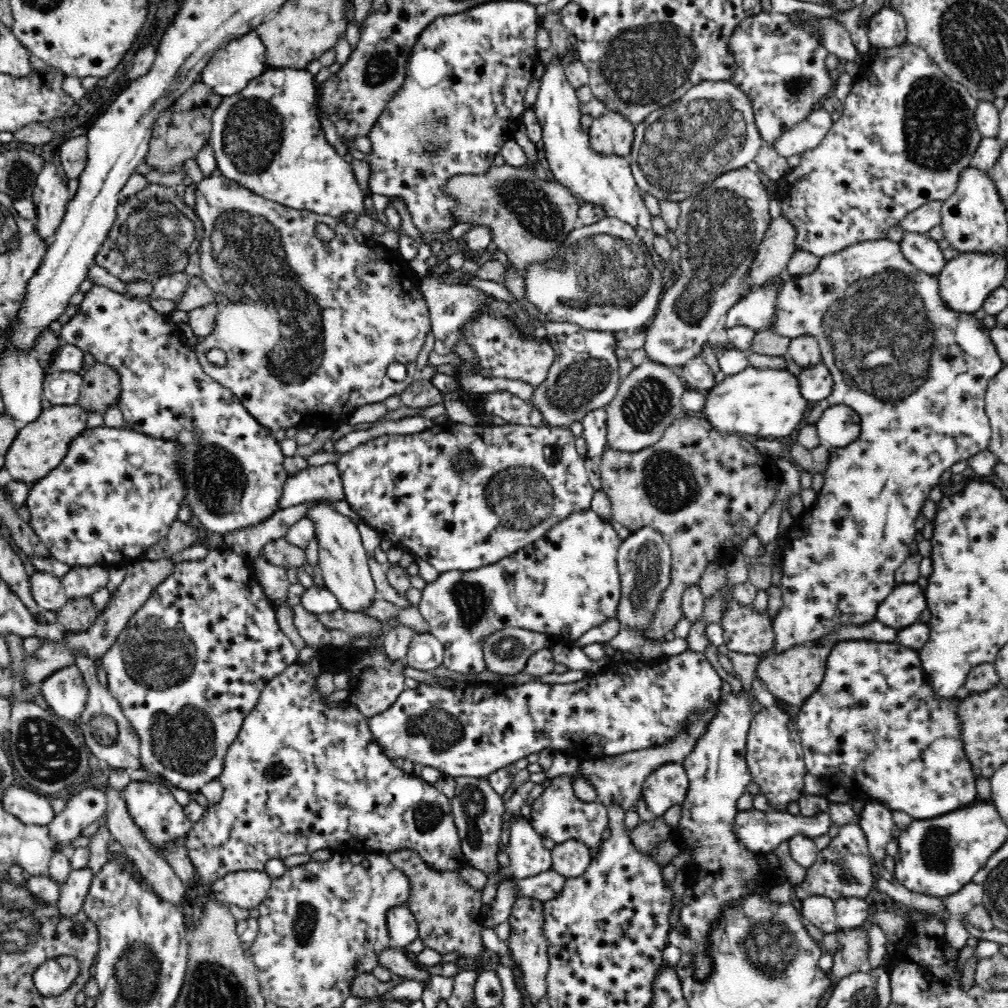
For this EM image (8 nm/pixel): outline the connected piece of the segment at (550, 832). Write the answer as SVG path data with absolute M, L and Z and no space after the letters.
M560 774L546 782L542 796L532 802L533 812L529 817L534 829L541 836L548 836L560 844L567 840L576 840L584 843L586 847L596 848L602 842L602 832L609 826L607 807L599 802L584 802L580 800L573 787L570 774Z

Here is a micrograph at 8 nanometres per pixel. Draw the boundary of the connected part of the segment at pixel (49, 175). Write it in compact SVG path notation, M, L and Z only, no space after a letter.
M44 163L40 174L37 176L31 200L34 201L36 208L37 234L47 244L53 241L54 234L60 227L61 220L64 217L66 204L71 200L66 184L62 180L62 176L58 174L58 168L53 163Z

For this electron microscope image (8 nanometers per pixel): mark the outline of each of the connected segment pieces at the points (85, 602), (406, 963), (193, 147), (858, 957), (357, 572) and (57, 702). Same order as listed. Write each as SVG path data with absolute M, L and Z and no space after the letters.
M82 596L82 598L68 598L62 608L55 613L57 619L66 631L88 630L90 624L96 620L99 610L96 609L91 596Z
M392 946L382 951L379 964L389 968L395 977L419 982L424 989L427 987L432 977L426 968L414 964L408 956L403 954L401 949Z
M200 79L182 96L179 96L153 124L152 138L149 140L149 151L144 158L144 163L150 170L162 173L174 173L182 168L187 160L195 160L204 145L208 145L212 130L212 113L221 103L223 96L216 94Z
M841 929L837 933L837 943L840 945L840 950L834 953L834 965L831 970L833 983L858 972L862 964L869 961L866 930Z
M324 503L312 505L308 509L307 517L312 520L318 538L323 586L334 594L340 609L365 612L375 599L379 598L379 594L369 569L368 553L362 545L358 526L349 516L340 514Z
M76 665L58 669L42 683L42 695L53 714L74 723L85 710L88 688Z

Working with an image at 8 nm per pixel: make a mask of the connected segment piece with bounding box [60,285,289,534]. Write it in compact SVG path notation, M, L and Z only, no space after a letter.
M94 285L89 291L85 292L84 300L79 304L79 307L80 309L74 317L63 321L60 336L61 341L64 345L70 344L80 348L84 354L91 354L96 363L106 364L118 373L121 390L118 405L120 411L122 411L125 426L128 427L128 429L132 429L132 431L138 433L144 433L144 435L150 437L156 437L156 439L176 441L176 443L178 443L178 449L182 451L182 454L180 454L178 460L176 460L176 463L178 463L178 468L176 469L178 469L178 473L181 474L184 487L186 487L186 492L184 492L184 505L188 505L188 508L190 508L193 523L196 525L201 524L207 531L225 534L238 529L244 529L253 524L258 524L262 522L262 520L265 521L269 519L272 514L275 514L275 512L278 511L278 500L280 500L280 496L282 496L282 488L289 476L288 470L283 463L286 456L282 453L280 441L244 408L241 400L238 399L232 391L222 386L219 382L216 382L216 380L203 371L195 350L190 347L188 348L188 346L182 343L178 323L172 320L168 314L160 314L157 310L154 310L154 308L150 306L150 303L144 298L122 294L121 292L116 292L110 288L98 285Z

